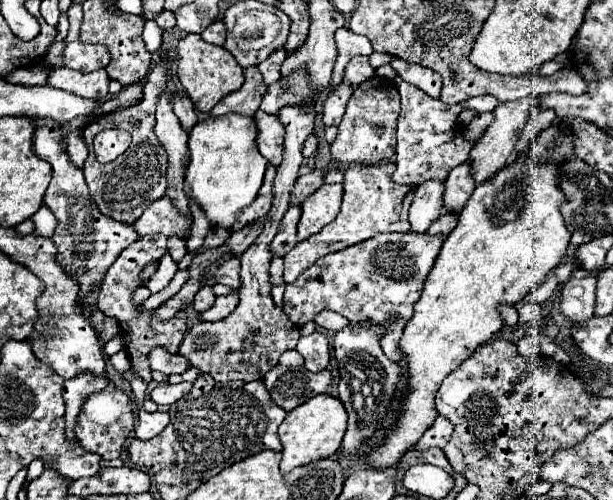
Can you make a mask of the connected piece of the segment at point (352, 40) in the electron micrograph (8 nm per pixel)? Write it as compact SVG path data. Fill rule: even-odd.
M342 27L336 31L336 47L338 47L338 57L334 63L334 71L332 71L332 81L330 81L330 89L338 87L338 81L342 81L344 75L344 67L346 63L356 57L356 55L372 55L372 43L370 39Z

